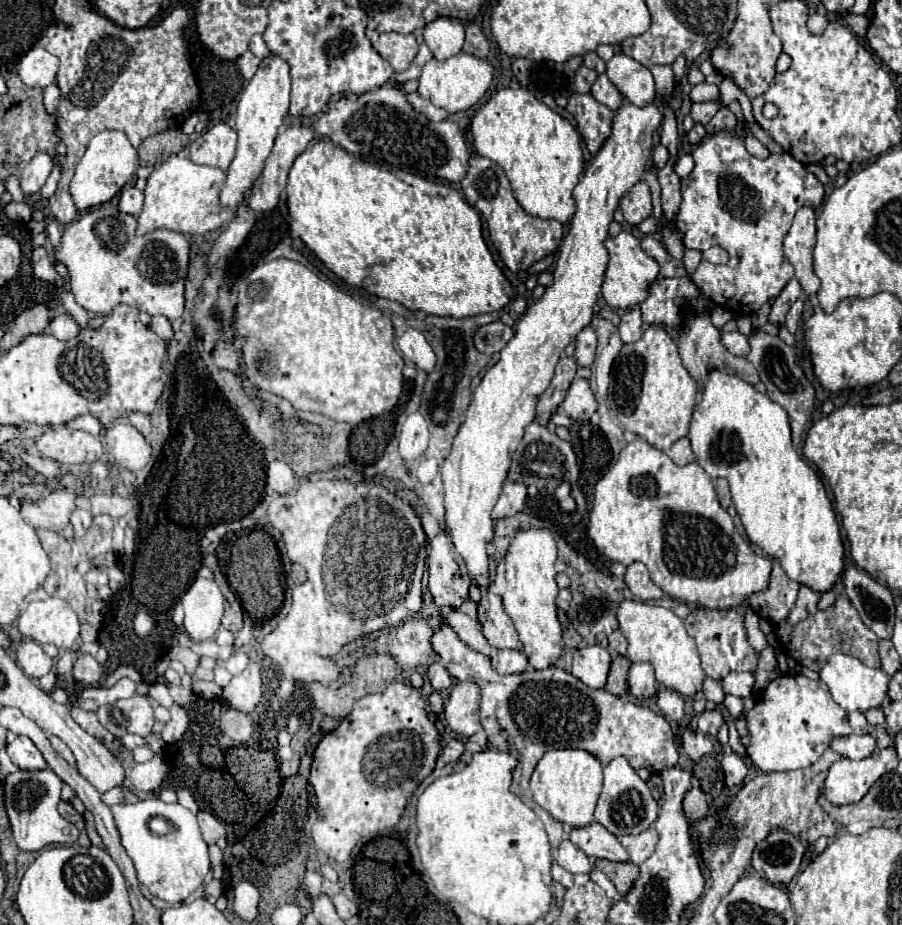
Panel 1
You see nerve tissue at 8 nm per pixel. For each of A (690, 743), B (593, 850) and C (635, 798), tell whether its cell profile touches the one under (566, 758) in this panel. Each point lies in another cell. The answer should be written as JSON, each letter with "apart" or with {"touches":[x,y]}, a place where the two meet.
{"A":"apart","B":{"touches":[580,826]},"C":{"touches":[600,793]}}

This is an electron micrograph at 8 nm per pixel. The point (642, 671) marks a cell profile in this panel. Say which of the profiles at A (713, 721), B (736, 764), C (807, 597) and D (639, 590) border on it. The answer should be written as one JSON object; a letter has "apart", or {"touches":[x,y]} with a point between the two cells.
{"A":"apart","B":"apart","C":"apart","D":"apart"}

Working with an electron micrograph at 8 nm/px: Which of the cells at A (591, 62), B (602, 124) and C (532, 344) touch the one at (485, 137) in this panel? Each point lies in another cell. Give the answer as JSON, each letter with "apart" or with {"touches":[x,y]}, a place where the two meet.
{"A":"apart","B":{"touches":[578,132]},"C":{"touches":[572,197]}}

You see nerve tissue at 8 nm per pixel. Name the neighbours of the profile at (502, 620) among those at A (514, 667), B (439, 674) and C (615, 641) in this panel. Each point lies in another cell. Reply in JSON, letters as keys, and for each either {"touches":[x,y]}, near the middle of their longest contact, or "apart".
{"A":{"touches":[510,649]},"B":"apart","C":"apart"}

